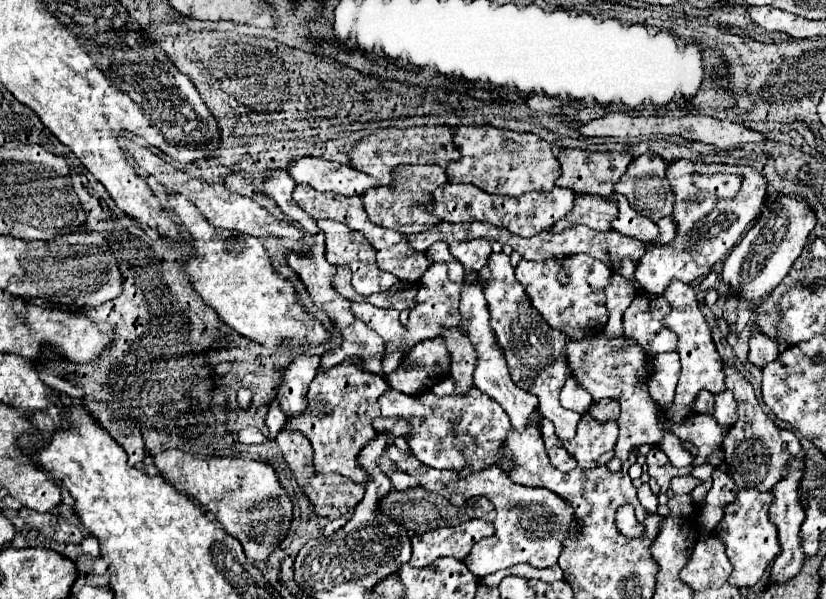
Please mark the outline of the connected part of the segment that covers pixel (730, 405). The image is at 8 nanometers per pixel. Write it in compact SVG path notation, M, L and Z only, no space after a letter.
M724 390L716 396L716 406L714 406L714 418L718 420L720 426L734 426L734 420L738 420L736 414L736 400L732 398L730 390Z

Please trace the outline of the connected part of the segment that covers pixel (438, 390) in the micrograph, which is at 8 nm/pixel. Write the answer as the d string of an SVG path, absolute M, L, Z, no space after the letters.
M445 377L444 380L438 382L431 388L433 392L438 397L444 397L447 395L452 395L455 390L455 382L452 377Z

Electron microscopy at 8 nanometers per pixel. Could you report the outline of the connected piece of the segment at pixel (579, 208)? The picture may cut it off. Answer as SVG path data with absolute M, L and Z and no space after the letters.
M578 194L574 200L574 208L558 220L550 230L552 232L564 232L576 224L584 224L594 230L610 230L610 220L618 214L616 204L610 202L604 196L592 196L592 194Z

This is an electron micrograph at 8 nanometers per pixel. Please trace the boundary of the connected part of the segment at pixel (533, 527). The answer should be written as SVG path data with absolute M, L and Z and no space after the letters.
M390 446L386 454L400 470L418 478L426 490L444 496L456 506L464 504L466 496L484 496L494 504L498 512L494 520L496 532L494 536L480 540L466 560L468 570L474 576L480 574L478 578L520 562L528 562L534 568L554 566L562 552L562 540L576 528L574 516L570 516L570 508L566 508L566 504L562 504L562 500L558 500L554 492L546 492L546 488L526 488L514 484L500 468L486 468L486 472L474 472L470 480L458 480L456 470L426 468L424 464L418 464L418 460L414 460L414 454L402 454L396 446Z

